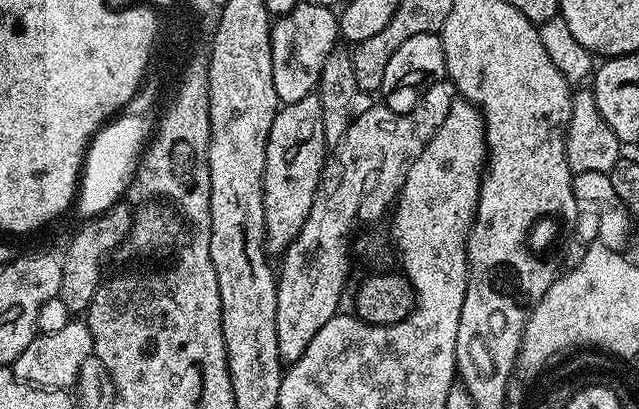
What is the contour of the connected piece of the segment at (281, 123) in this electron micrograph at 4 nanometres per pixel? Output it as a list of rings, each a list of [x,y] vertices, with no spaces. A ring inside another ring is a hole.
[[[312,92],[305,100],[286,103],[275,115],[273,128],[269,128],[265,148],[265,168],[263,169],[263,211],[265,212],[265,246],[268,251],[282,252],[301,232],[309,212],[313,208],[315,193],[319,187],[319,177],[323,175],[323,163],[329,157],[329,147],[325,140],[325,128],[321,124],[321,104],[318,93]]]

